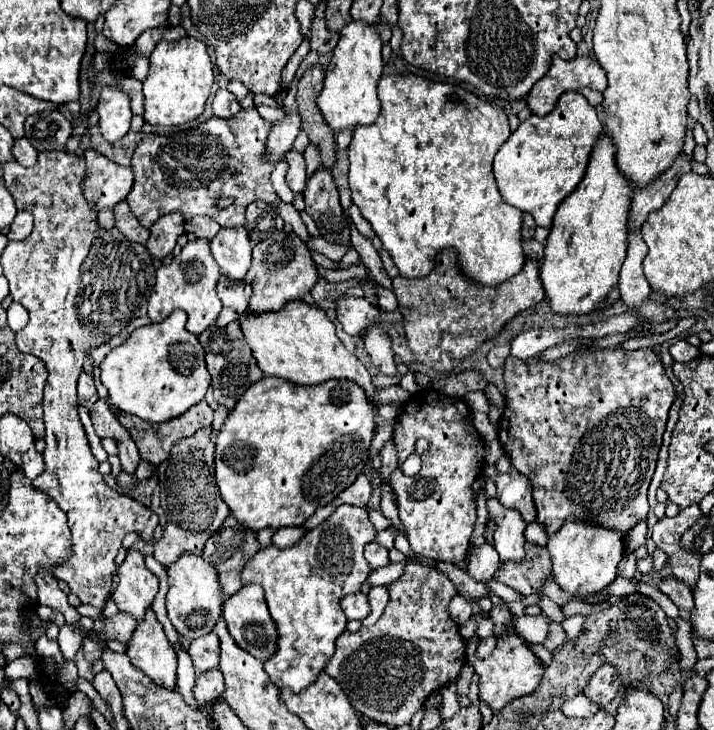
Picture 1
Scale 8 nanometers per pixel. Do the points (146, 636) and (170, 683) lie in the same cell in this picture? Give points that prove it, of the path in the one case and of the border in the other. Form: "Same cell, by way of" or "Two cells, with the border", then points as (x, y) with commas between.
Same cell, by way of (162, 657)

